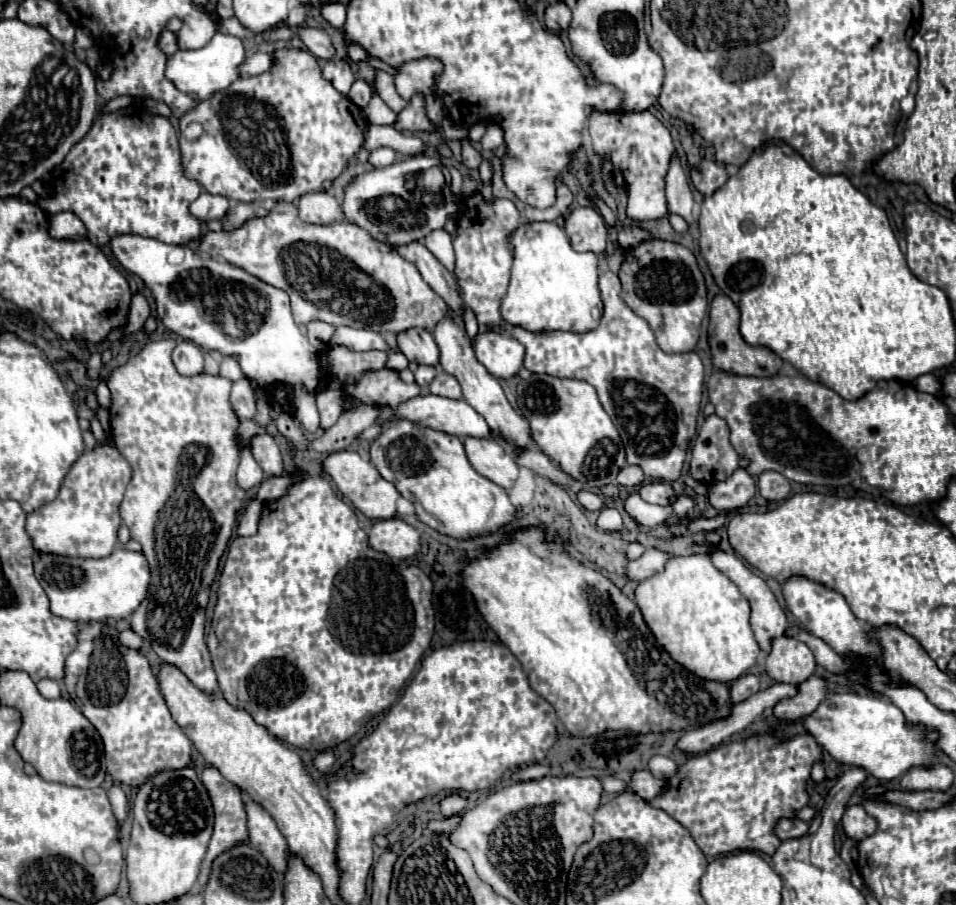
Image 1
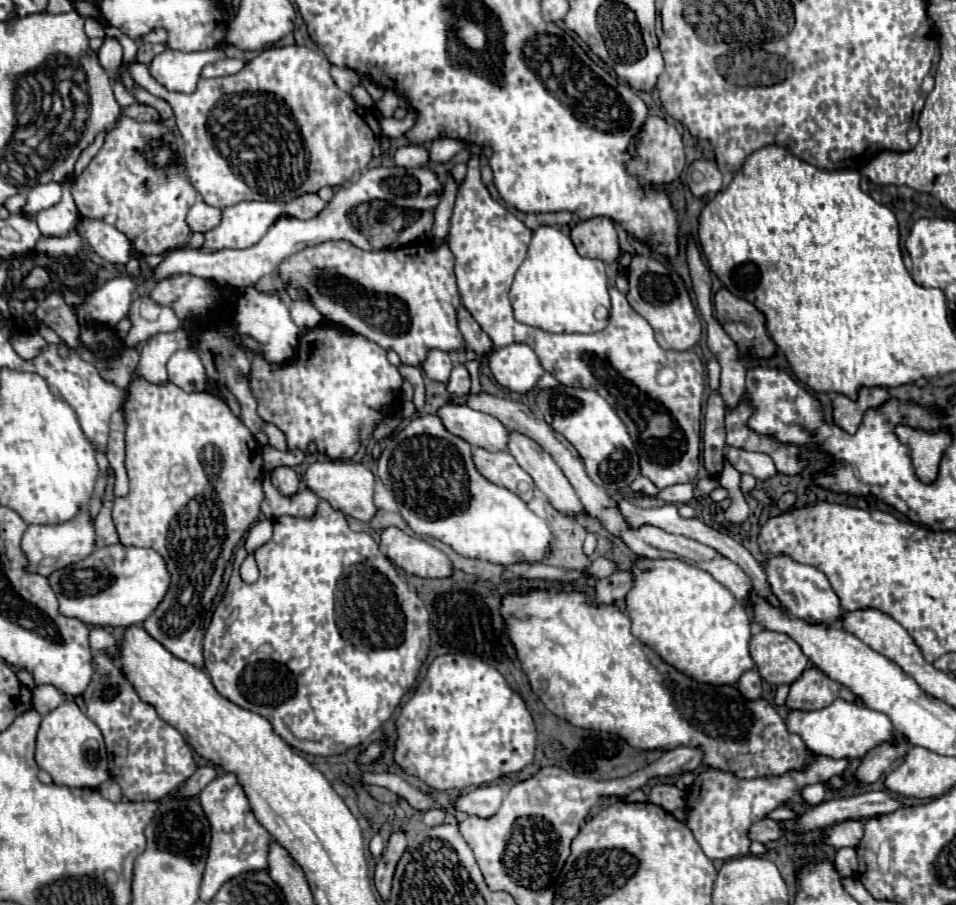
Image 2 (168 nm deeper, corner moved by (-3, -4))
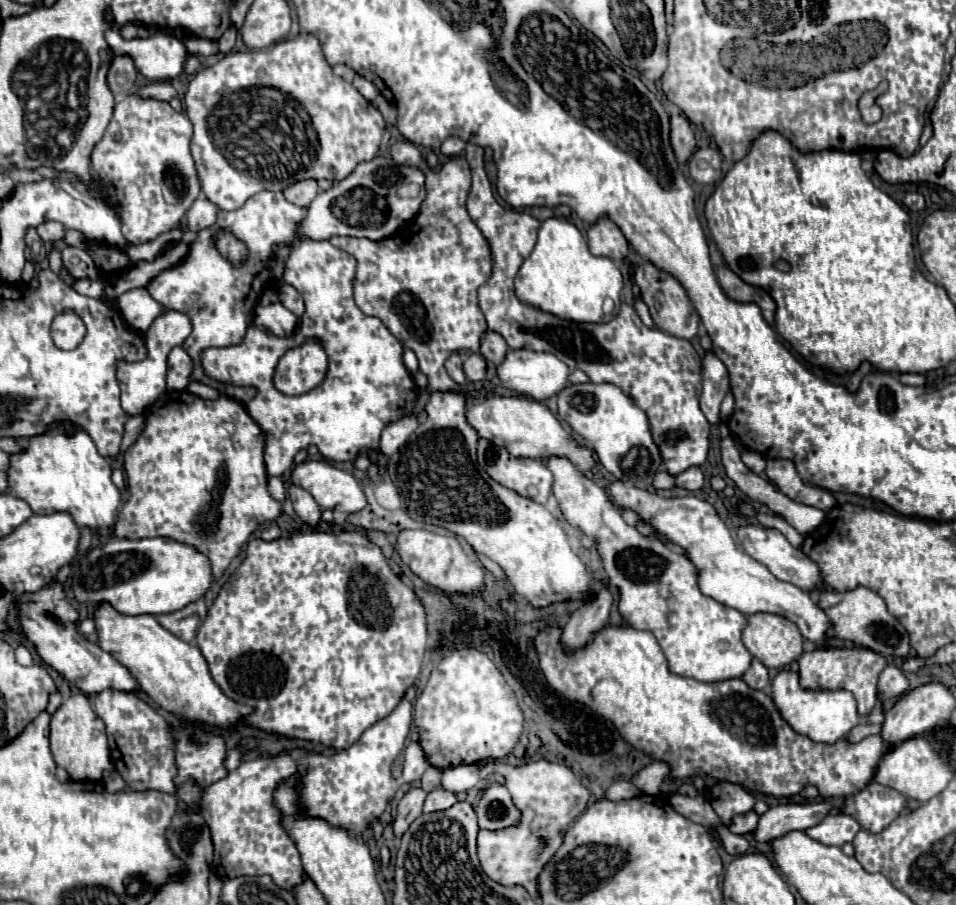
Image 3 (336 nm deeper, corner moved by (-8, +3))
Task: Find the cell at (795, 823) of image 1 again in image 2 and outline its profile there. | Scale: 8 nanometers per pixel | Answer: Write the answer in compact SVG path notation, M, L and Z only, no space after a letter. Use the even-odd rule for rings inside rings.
M762 819L758 823L752 823L748 829L748 837L752 841L760 841L760 843L768 843L768 841L776 841L780 837L784 837L786 833L780 829L780 825L772 819Z

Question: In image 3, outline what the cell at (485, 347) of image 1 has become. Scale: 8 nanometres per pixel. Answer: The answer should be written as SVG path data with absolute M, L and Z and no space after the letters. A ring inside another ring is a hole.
M519 348L519 350L507 352L505 360L497 366L497 374L499 374L499 380L503 382L503 386L507 386L519 394L527 394L535 400L547 400L547 398L555 396L561 388L565 388L569 368L553 354L531 352L527 348Z

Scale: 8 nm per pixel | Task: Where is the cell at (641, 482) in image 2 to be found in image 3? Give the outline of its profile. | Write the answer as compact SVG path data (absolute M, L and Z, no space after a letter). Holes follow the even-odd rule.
M659 470L655 476L653 476L653 488L655 490L669 490L669 488L673 488L673 484L675 484L675 478L673 476L669 476L665 470Z

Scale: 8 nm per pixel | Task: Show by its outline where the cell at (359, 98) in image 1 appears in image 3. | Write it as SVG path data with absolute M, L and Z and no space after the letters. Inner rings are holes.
M355 76L355 80L353 80L353 86L369 100L369 102L373 102L375 100L375 96L379 96L379 90L367 80L367 78L363 78L363 76Z

